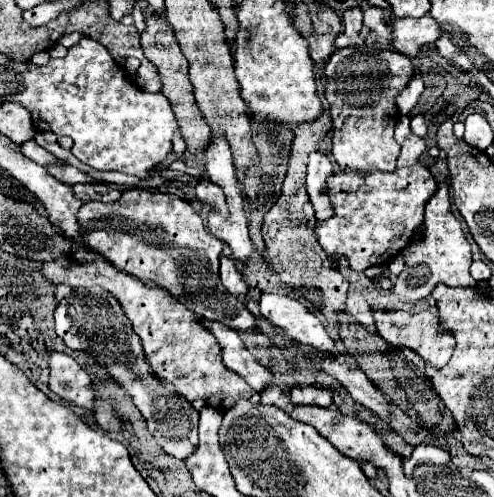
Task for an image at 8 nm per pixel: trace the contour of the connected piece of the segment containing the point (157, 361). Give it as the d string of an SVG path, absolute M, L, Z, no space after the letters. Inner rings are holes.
M68 257L68 259L44 263L42 271L52 283L64 283L74 289L100 285L104 291L116 295L128 319L132 321L134 331L142 339L144 355L154 375L190 403L194 399L204 399L206 405L212 405L218 411L230 409L240 399L246 399L250 403L260 403L260 395L252 387L248 387L242 375L236 375L228 367L224 367L222 349L218 341L204 327L200 327L194 313L190 313L168 291L162 291L162 287L148 287L140 279L116 269L114 265L102 259L82 265L76 263L72 257Z

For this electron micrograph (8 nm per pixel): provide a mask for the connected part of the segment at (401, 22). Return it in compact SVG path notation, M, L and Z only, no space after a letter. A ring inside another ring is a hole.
M424 15L420 19L412 17L396 19L392 25L394 25L392 45L396 47L396 51L408 57L414 57L422 45L434 43L440 37L440 29L430 15Z

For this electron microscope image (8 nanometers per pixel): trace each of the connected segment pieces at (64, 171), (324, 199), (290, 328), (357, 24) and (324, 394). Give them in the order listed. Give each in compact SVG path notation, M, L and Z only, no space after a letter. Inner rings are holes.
M64 165L64 167L52 167L50 175L54 175L58 181L66 183L66 185L76 185L76 183L96 183L96 179L92 179L88 173L78 171L72 165Z
M316 151L310 155L306 187L308 187L308 195L310 195L310 201L314 205L314 213L316 213L318 221L326 221L328 215L334 213L332 203L330 203L328 193L326 193L326 181L332 173L334 173L332 161L324 153Z
M262 293L260 313L272 325L276 325L280 331L284 331L288 337L302 345L310 345L318 351L334 349L334 341L326 333L320 319L314 313L310 313L304 305L300 305L296 299L290 299L286 295Z
M360 7L346 9L342 15L342 27L344 27L344 35L358 37L362 29L362 9Z
M298 385L292 389L290 399L294 405L318 405L318 407L330 407L332 405L332 393L314 385Z

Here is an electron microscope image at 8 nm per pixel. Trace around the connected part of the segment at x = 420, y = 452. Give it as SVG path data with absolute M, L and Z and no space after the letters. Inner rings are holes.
M416 445L412 451L412 457L404 461L404 475L408 479L414 477L414 471L418 465L428 463L428 465L448 465L452 461L452 455L438 447L438 445Z

